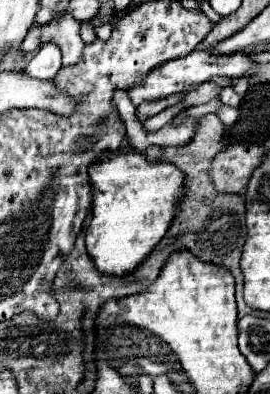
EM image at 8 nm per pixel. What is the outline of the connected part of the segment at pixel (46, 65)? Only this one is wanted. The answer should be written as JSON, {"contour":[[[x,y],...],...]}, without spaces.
{"contour":[[[43,43],[43,47],[29,61],[29,65],[23,73],[27,73],[27,75],[35,73],[37,79],[53,79],[59,69],[61,69],[61,51],[53,43]]]}

